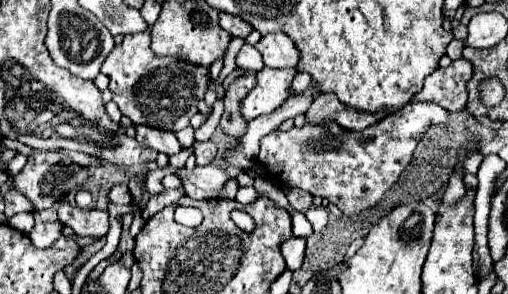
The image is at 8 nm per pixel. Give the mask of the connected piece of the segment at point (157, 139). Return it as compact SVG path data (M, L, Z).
M136 126L136 140L142 146L148 146L156 152L164 152L168 156L178 154L182 150L178 138L172 132L158 132L158 130L148 128L148 126Z

